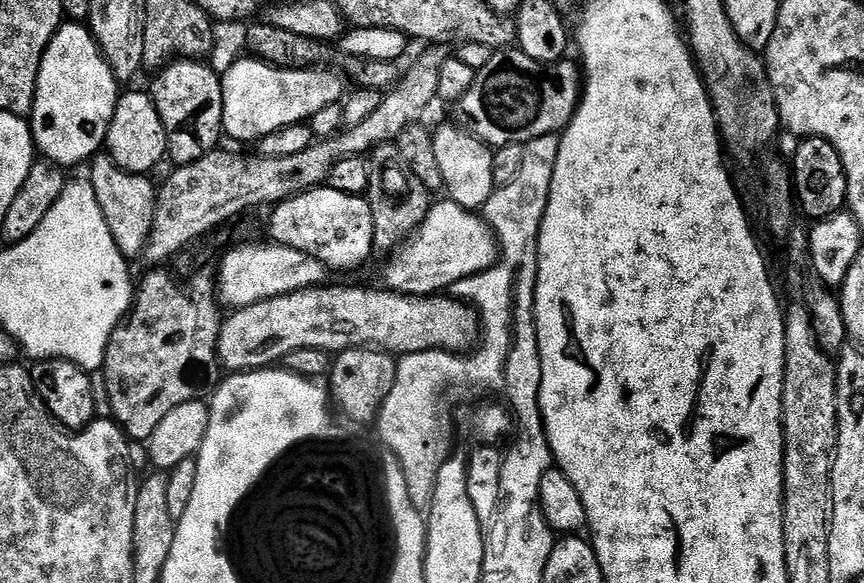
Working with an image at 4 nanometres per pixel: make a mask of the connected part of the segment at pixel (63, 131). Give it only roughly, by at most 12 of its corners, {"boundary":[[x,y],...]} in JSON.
{"boundary":[[83,23],[44,47],[32,138],[56,164],[105,143],[118,77]]}

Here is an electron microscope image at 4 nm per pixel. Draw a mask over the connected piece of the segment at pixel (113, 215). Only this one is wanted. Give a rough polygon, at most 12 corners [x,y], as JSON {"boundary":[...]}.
{"boundary":[[100,154],[86,177],[115,247],[139,257],[157,185]]}

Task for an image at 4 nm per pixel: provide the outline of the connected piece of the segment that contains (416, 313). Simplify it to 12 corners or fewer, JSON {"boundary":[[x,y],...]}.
{"boundary":[[380,286],[303,288],[235,309],[215,355],[391,354],[468,344],[470,308]]}

